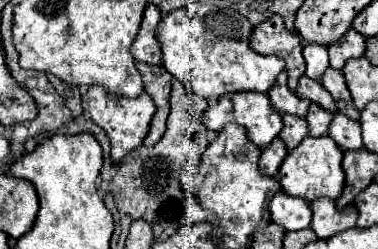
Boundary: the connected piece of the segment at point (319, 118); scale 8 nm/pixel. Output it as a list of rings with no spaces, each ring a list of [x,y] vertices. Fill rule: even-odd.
[[[311,105],[305,119],[309,123],[309,135],[311,137],[323,137],[323,135],[327,135],[327,129],[329,129],[329,123],[333,119],[333,113],[321,109],[319,105]]]

